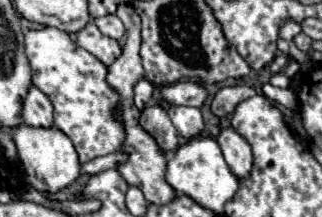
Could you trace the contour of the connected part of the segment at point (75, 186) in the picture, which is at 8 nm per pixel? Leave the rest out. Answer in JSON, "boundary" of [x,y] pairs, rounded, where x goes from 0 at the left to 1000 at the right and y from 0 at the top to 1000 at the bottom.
{"boundary":[[[258,802],[258,811],[245,811],[220,857],[208,857],[208,866],[196,866],[196,876],[183,876],[183,885],[171,885],[171,894],[152,894],[152,885],[134,885],[134,903],[152,903],[158,922],[227,922],[252,876],[258,876],[258,857],[264,857],[264,839],[270,839],[270,802]]]}

